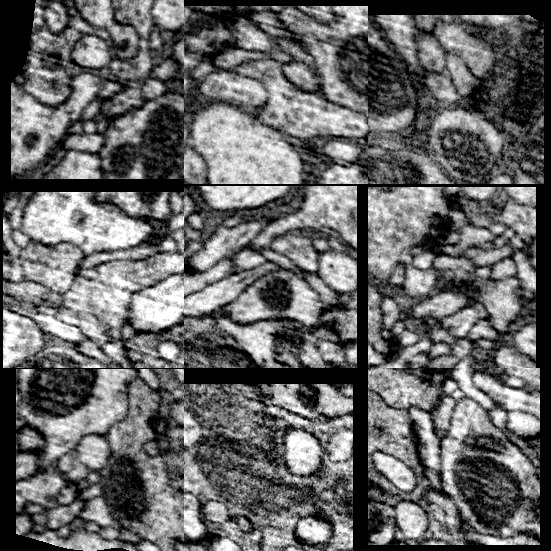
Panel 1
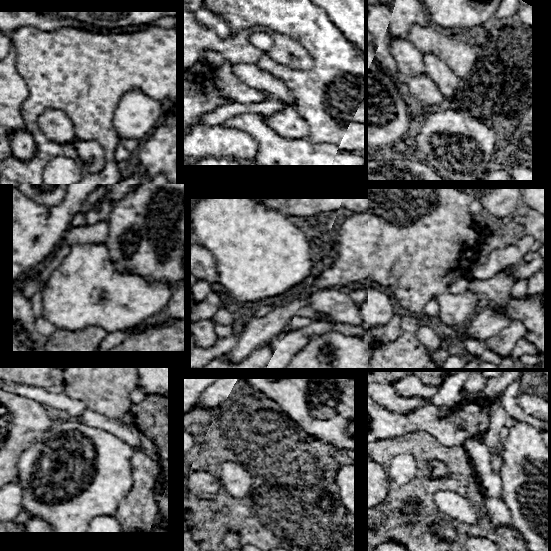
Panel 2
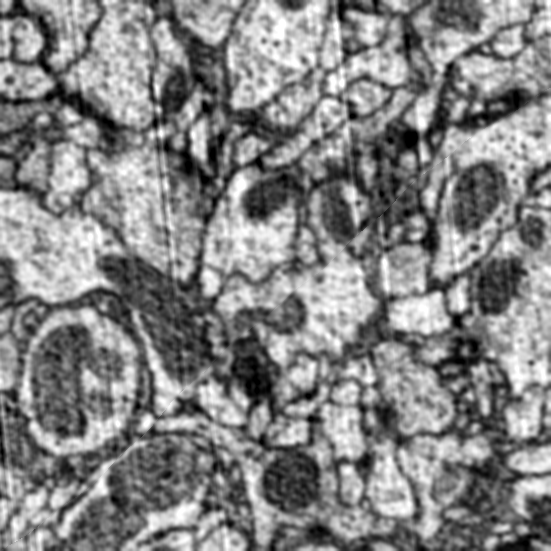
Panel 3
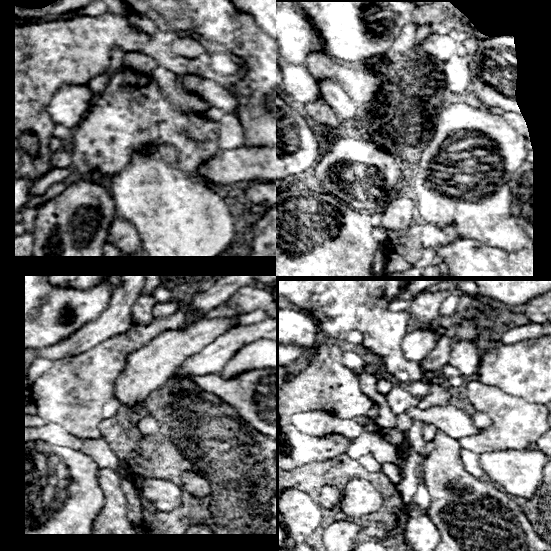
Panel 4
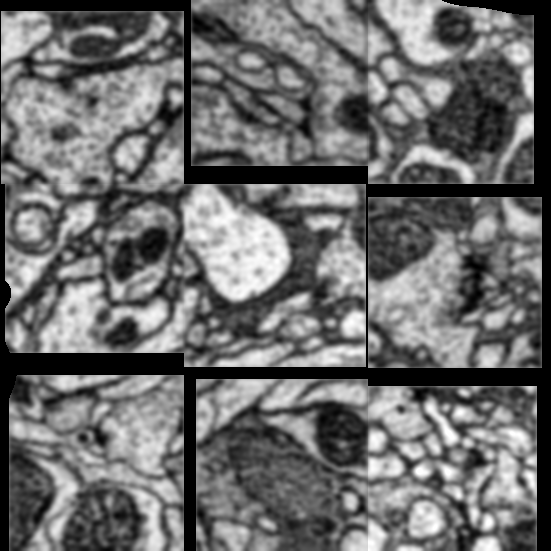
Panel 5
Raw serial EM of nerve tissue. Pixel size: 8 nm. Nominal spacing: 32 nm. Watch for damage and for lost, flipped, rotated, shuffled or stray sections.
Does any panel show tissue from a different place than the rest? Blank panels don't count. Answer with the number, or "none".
3

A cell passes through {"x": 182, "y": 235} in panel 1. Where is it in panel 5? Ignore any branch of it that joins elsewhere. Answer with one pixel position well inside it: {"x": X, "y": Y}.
{"x": 197, "y": 333}

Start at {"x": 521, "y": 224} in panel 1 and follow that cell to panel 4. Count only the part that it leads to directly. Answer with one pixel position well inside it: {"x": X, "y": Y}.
{"x": 433, "y": 237}

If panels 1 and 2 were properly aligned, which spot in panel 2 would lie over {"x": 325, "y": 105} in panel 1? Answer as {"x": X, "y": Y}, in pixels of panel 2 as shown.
{"x": 312, "y": 148}

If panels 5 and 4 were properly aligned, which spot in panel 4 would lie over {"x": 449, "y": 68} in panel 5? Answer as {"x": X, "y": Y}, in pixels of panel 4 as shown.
{"x": 375, "y": 63}

